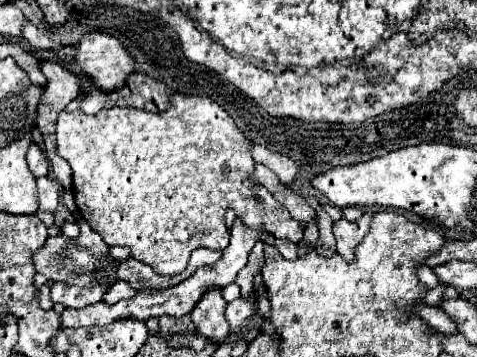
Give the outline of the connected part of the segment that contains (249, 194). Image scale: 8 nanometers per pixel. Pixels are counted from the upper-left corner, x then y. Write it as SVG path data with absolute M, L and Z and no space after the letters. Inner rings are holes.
M172 95L172 107L166 113L150 113L144 109L136 109L136 107L112 107L112 109L102 109L96 115L86 115L84 111L62 111L58 115L58 131L56 131L56 149L58 155L62 159L66 159L72 167L72 177L74 177L74 199L76 205L80 207L80 215L86 219L86 223L100 233L100 237L104 239L106 245L128 245L132 249L132 257L150 265L154 269L154 273L164 275L164 277L174 277L180 275L182 269L186 269L190 253L198 247L210 247L210 249L226 249L228 241L230 241L230 233L226 229L224 223L224 211L226 207L232 207L236 211L236 215L250 227L260 227L268 233L272 233L278 239L290 239L294 243L300 243L302 239L302 227L298 221L294 221L290 217L290 213L274 199L274 195L264 189L258 183L252 183L248 179L248 173L254 169L254 159L250 155L250 141L238 131L234 119L218 105L214 103L210 97L202 97L202 95Z

